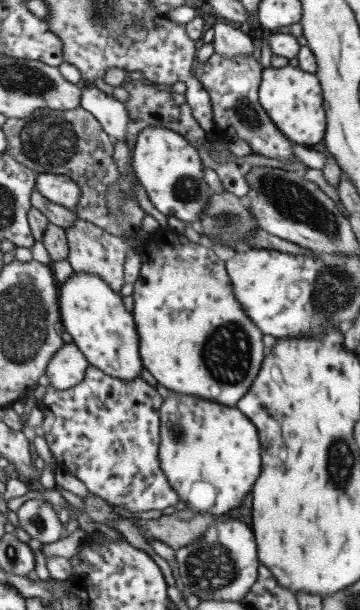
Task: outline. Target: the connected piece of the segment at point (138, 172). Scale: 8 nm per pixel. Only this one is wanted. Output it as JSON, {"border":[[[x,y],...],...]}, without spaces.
{"border":[[[147,127],[139,131],[131,152],[131,169],[140,187],[145,191],[149,203],[163,215],[172,215],[183,222],[198,223],[202,209],[209,203],[211,191],[203,179],[203,165],[195,148],[189,145],[187,139],[177,135],[167,128]]]}

